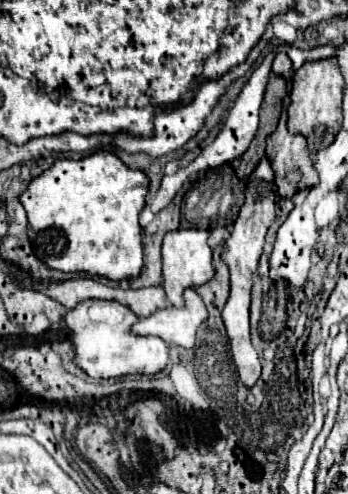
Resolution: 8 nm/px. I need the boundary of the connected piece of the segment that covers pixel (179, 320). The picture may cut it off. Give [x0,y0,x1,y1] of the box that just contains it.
[132,288,208,348]

